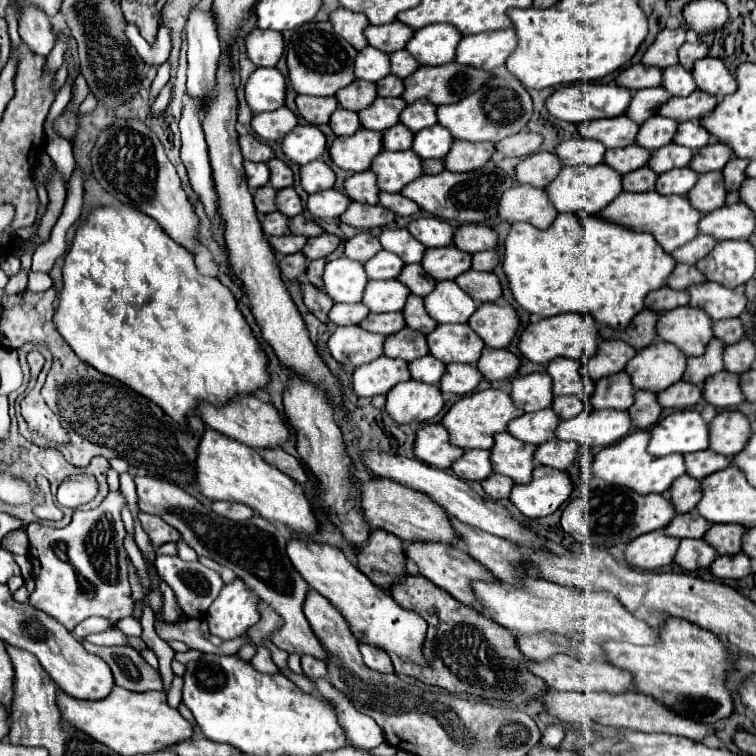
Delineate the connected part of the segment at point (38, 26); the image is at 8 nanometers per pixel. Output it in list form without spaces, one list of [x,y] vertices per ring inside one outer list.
[[[21,6],[19,36],[35,54],[47,56],[55,44],[55,34],[47,14],[41,14],[37,6]]]

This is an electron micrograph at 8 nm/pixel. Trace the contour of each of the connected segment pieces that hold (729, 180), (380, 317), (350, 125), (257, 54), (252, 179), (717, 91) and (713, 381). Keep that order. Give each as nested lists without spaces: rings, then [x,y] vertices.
[[[731,158],[729,164],[725,164],[725,168],[721,172],[723,172],[723,178],[725,178],[727,192],[733,192],[733,190],[741,188],[741,184],[745,180],[745,166],[747,164],[749,162],[741,160],[741,158]]]
[[[385,312],[385,314],[369,314],[363,322],[359,322],[359,326],[365,328],[367,332],[389,336],[399,332],[405,326],[405,322],[401,312]]]
[[[337,108],[329,120],[329,126],[335,132],[335,136],[351,136],[355,130],[359,130],[359,118],[351,110]]]
[[[255,28],[245,38],[245,52],[255,66],[275,66],[283,54],[283,36],[273,30]]]
[[[245,160],[245,178],[247,178],[247,184],[251,190],[265,186],[269,182],[269,168],[265,164]]]
[[[701,58],[693,66],[693,78],[699,90],[713,94],[717,100],[733,94],[737,90],[735,76],[725,68],[725,64],[717,58]]]
[[[717,372],[703,382],[703,400],[715,408],[731,408],[745,400],[739,388],[739,376],[729,372]]]

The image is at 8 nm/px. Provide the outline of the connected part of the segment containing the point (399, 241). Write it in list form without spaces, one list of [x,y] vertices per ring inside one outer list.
[[[385,228],[381,232],[379,240],[387,252],[397,254],[405,264],[421,262],[423,254],[425,254],[425,246],[421,246],[421,242],[417,242],[405,228],[401,228],[401,230]]]

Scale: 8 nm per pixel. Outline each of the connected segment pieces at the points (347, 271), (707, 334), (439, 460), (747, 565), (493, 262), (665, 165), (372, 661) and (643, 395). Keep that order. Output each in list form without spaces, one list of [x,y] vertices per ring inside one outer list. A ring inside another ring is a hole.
[[[341,256],[325,264],[323,292],[333,302],[361,302],[365,284],[367,274],[361,262]]]
[[[681,306],[659,316],[657,338],[675,344],[687,358],[701,356],[713,338],[713,320],[699,308]]]
[[[425,424],[415,434],[413,454],[415,458],[419,458],[429,466],[447,470],[457,458],[461,458],[463,450],[457,446],[451,446],[449,434],[441,424]]]
[[[743,552],[733,554],[733,556],[719,556],[717,560],[713,560],[713,564],[709,566],[711,574],[715,578],[745,578],[751,574],[751,558]]]
[[[495,250],[477,252],[473,254],[473,260],[471,260],[471,268],[481,270],[481,272],[491,272],[497,264],[499,264],[499,254]]]
[[[669,144],[669,146],[663,146],[661,150],[655,150],[651,152],[651,158],[647,162],[647,166],[657,172],[657,174],[663,174],[671,168],[683,168],[683,166],[689,166],[693,158],[693,150],[685,148],[685,146],[679,146],[679,144]]]
[[[359,644],[359,652],[361,652],[361,656],[363,656],[363,662],[369,666],[369,668],[373,668],[373,670],[377,670],[377,672],[395,672],[393,670],[393,662],[391,662],[391,658],[389,658],[389,654],[387,652],[383,652],[383,650],[379,650],[379,648],[373,648],[373,646],[369,646],[369,644]]]
[[[637,390],[635,404],[627,412],[633,418],[635,428],[641,428],[641,430],[649,428],[651,424],[657,422],[659,414],[661,414],[661,406],[657,404],[657,394],[653,394],[649,390]]]

